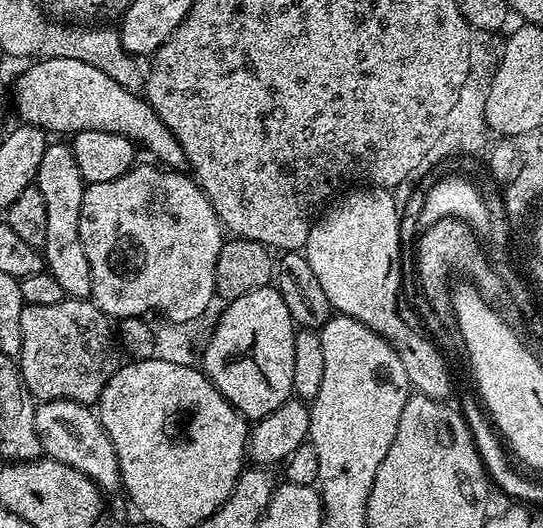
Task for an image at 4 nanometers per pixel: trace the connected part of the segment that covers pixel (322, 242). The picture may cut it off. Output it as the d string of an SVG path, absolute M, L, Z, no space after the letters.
M359 188L356 194L351 194L348 198L343 198L335 207L324 209L322 213L315 219L315 223L311 226L309 232L309 240L305 247L305 253L309 260L309 265L313 268L313 276L317 276L317 280L321 283L321 288L325 291L325 296L329 296L329 304L332 311L349 316L353 320L357 320L361 324L368 326L373 332L377 332L381 337L389 343L401 356L401 364L405 364L405 372L409 376L412 387L418 393L427 397L440 400L447 400L451 397L451 370L447 367L447 362L443 359L443 354L430 342L427 338L422 338L409 323L403 319L403 314L399 311L399 298L401 299L401 227L399 228L399 210L395 207L395 198L390 189L387 188Z

